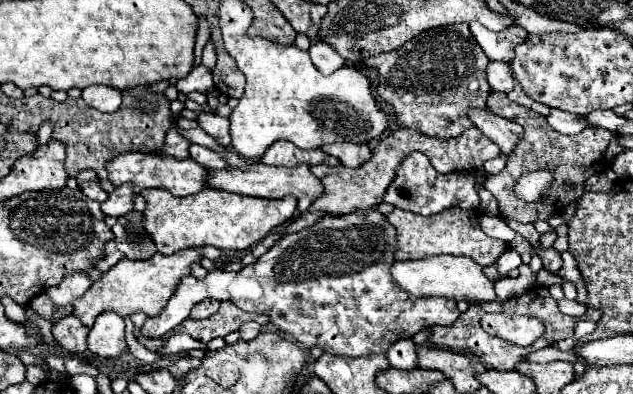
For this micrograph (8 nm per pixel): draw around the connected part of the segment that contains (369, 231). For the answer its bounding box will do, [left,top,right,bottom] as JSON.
[141,210,459,356]

